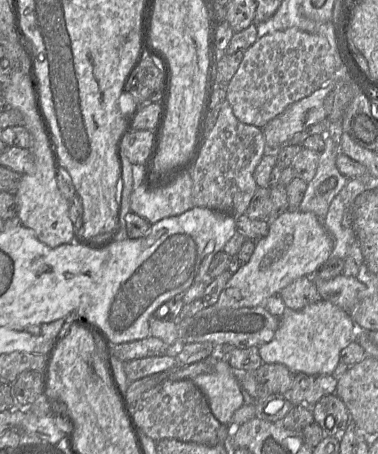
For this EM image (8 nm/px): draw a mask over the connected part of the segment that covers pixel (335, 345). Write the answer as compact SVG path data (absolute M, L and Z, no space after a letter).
M321 299L300 310L286 309L280 317L273 339L258 347L263 363L280 363L294 374L332 375L340 361L340 352L353 340L359 330L350 315L337 305Z

